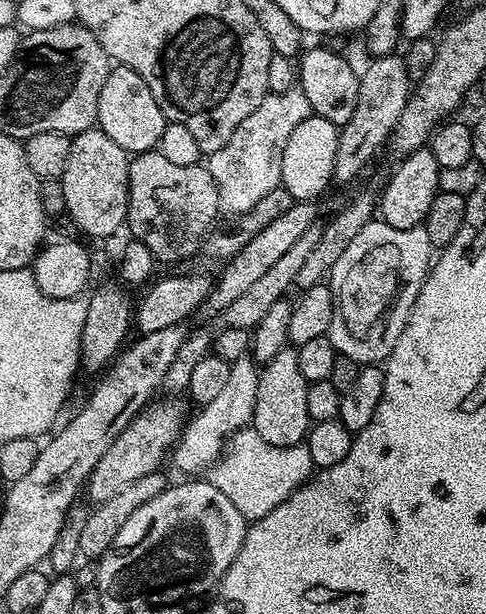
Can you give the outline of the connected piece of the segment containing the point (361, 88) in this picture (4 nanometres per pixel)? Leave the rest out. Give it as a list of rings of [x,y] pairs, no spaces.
[[[391,53],[377,56],[370,62],[365,71],[363,69],[359,74],[355,112],[338,131],[333,165],[333,180],[336,183],[354,180],[381,147],[387,144],[412,93],[412,80],[403,56]]]

